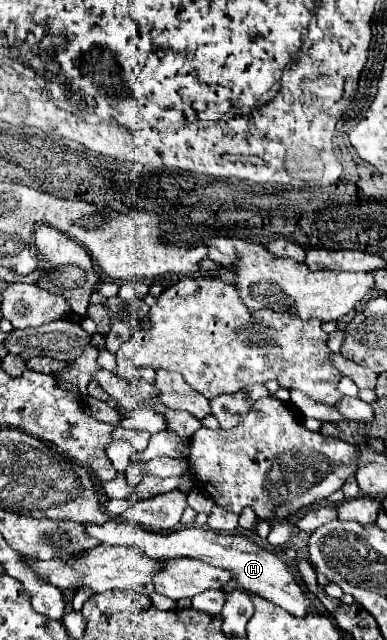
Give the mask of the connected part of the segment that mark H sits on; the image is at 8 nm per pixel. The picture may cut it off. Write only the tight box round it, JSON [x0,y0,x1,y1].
[82,518,316,616]

